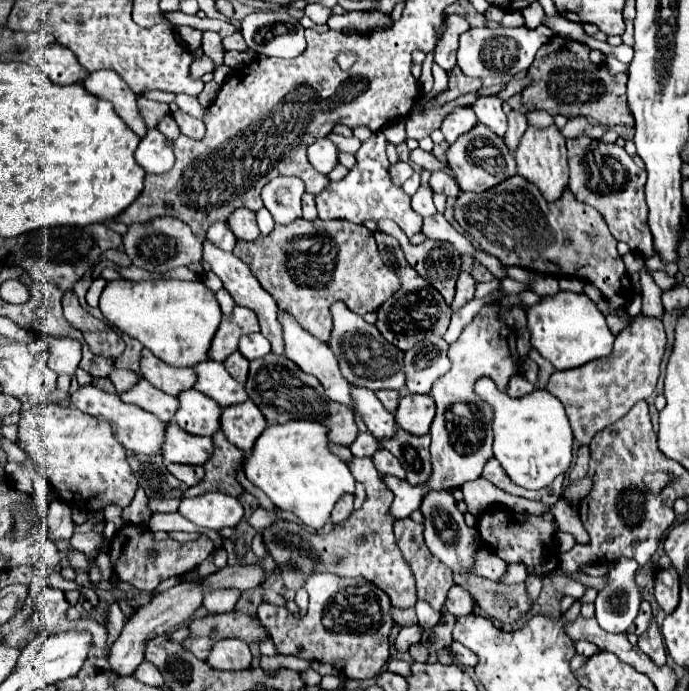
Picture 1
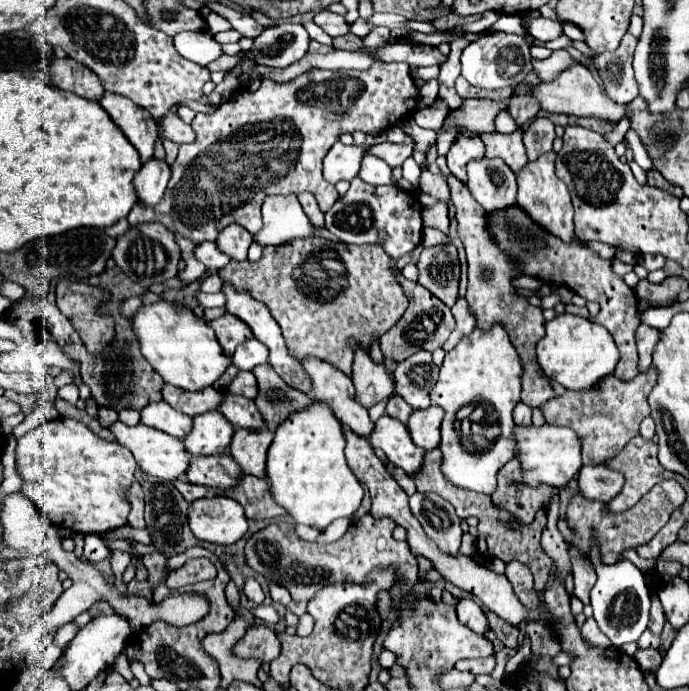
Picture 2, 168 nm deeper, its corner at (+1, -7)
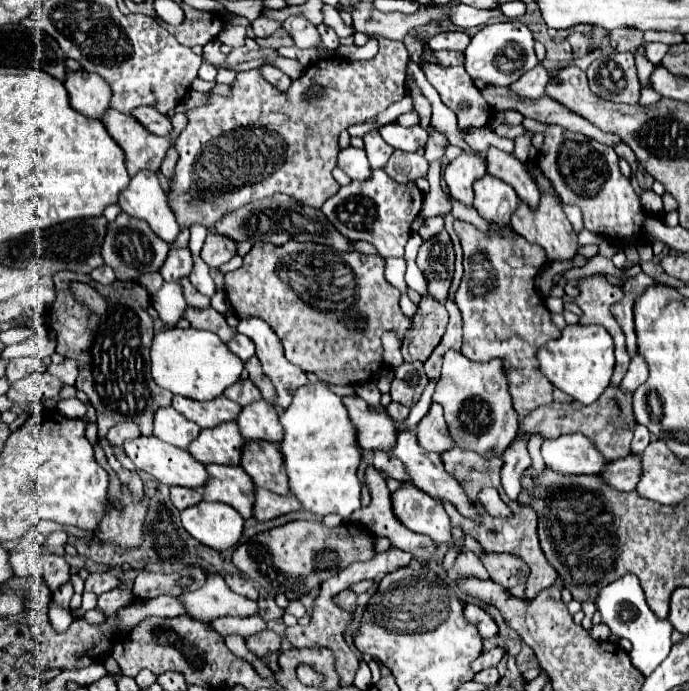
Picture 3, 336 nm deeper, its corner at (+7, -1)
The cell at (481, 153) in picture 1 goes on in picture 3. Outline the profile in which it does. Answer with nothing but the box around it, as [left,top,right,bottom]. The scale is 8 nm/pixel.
[474,174,520,228]

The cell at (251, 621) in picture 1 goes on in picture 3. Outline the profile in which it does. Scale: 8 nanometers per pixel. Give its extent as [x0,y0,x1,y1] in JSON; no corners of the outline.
[246,630,282,658]

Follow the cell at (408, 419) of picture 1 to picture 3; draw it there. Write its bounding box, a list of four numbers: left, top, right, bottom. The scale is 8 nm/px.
[416,404,454,454]

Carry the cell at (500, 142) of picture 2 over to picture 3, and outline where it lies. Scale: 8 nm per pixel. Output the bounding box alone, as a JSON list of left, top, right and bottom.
[486,148,540,210]

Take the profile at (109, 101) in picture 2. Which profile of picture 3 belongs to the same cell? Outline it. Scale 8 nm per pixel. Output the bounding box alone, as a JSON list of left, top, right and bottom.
[104,108,168,176]

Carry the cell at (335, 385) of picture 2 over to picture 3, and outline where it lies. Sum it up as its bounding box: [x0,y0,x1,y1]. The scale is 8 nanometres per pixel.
[344,396,398,452]

